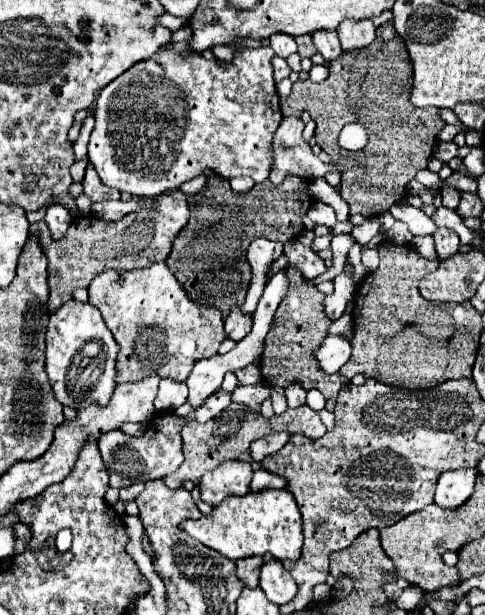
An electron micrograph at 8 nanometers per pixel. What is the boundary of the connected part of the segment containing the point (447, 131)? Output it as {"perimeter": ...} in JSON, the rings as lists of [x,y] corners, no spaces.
{"perimeter":[[[445,125],[439,133],[439,141],[451,141],[457,133],[467,133],[467,127],[461,125]]]}

